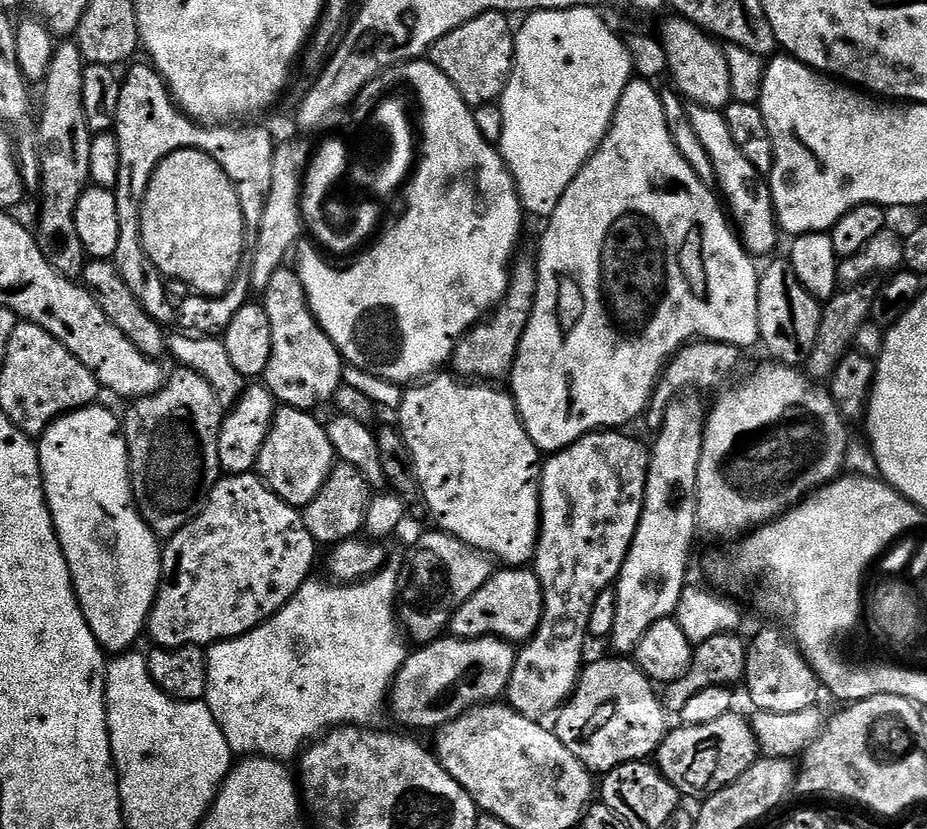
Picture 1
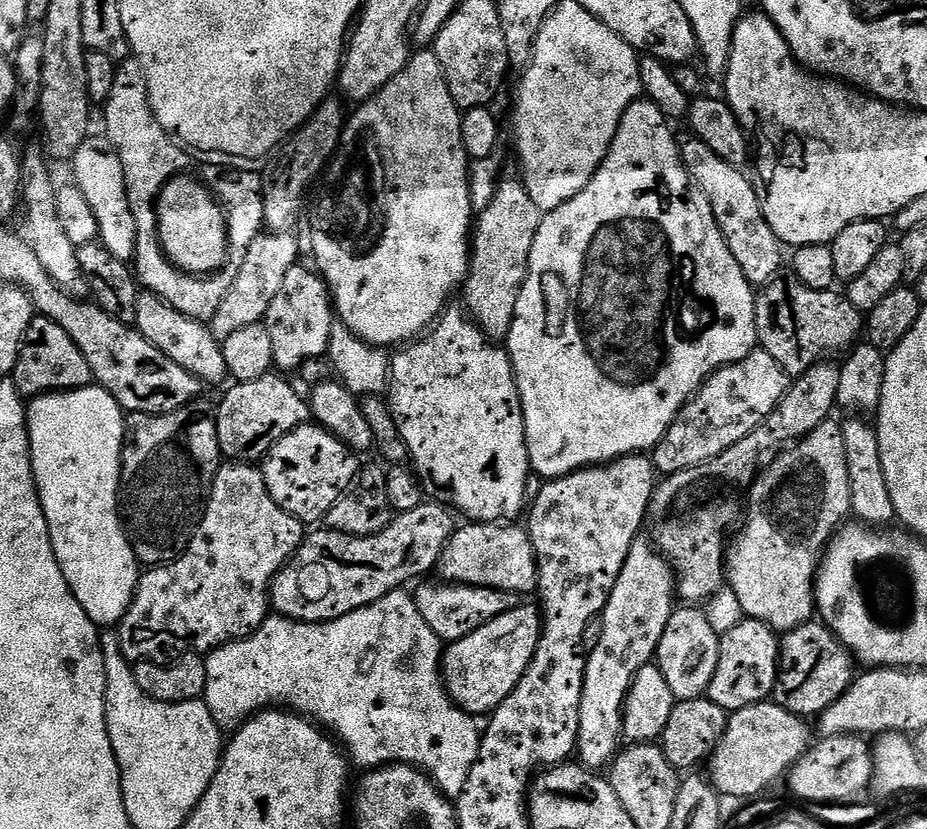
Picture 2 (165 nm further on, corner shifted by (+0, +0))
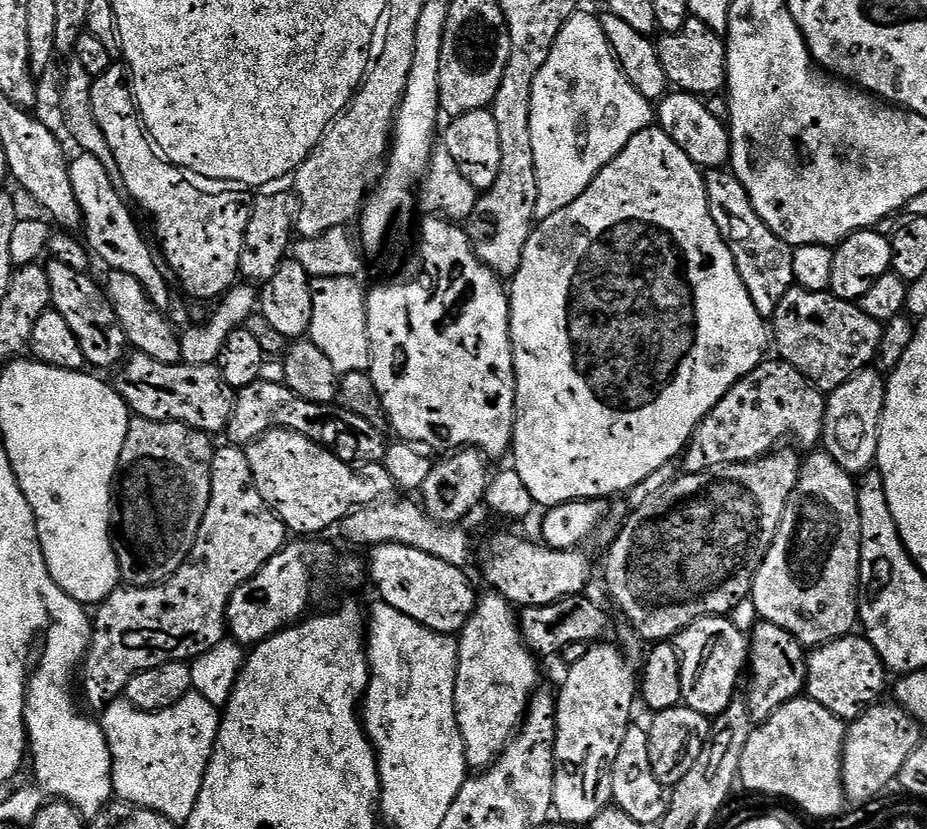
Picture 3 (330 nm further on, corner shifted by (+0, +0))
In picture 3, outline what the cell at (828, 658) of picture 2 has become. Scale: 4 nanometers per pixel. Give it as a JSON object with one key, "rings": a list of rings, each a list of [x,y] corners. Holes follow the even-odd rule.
{"rings":[[[849,634],[840,640],[831,640],[829,644],[821,644],[811,649],[808,658],[807,699],[818,702],[818,706],[826,706],[830,714],[838,719],[851,722],[868,711],[881,699],[884,683],[890,679],[882,658],[878,658],[878,650],[870,646],[863,635]]]}

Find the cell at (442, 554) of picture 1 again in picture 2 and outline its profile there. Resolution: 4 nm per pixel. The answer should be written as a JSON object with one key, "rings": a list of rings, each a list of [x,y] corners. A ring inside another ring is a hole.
{"rings":[[[516,522],[461,523],[446,542],[440,555],[439,579],[455,585],[469,584],[475,588],[493,588],[517,594],[535,593],[536,555],[527,531],[518,525]]]}

